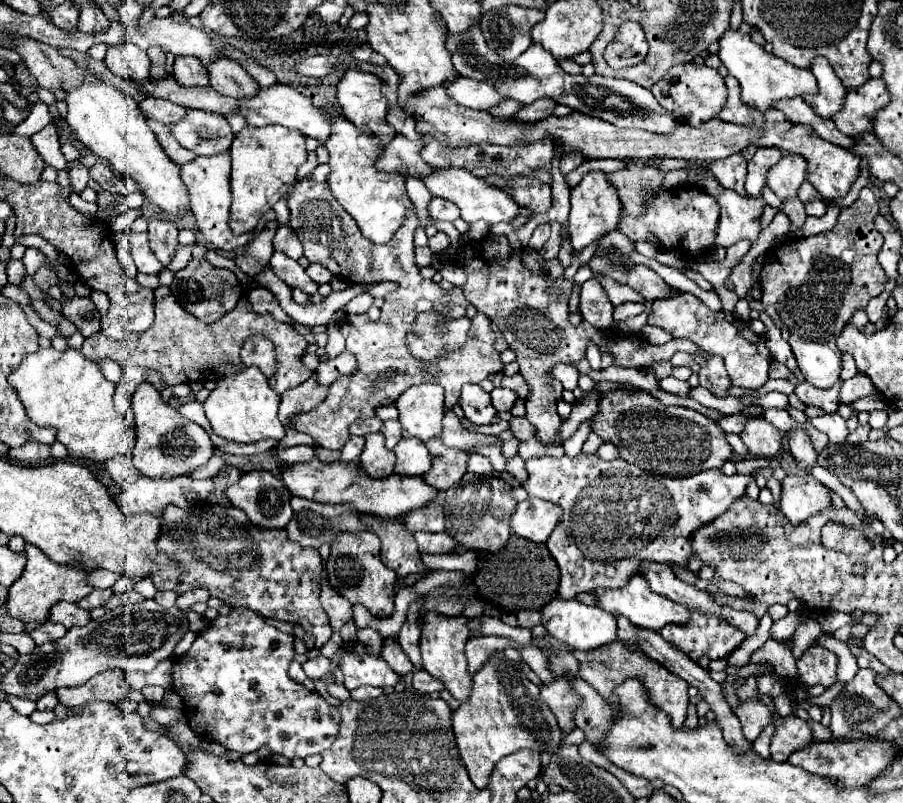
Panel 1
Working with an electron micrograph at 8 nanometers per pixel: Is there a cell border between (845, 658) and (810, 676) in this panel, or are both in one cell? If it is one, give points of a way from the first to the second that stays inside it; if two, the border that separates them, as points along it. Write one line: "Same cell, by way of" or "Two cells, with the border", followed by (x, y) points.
Two cells, with the border (816, 643), (820, 647), (825, 647), (826, 649), (829, 649), (832, 653), (835, 653), (837, 655), (837, 681)

